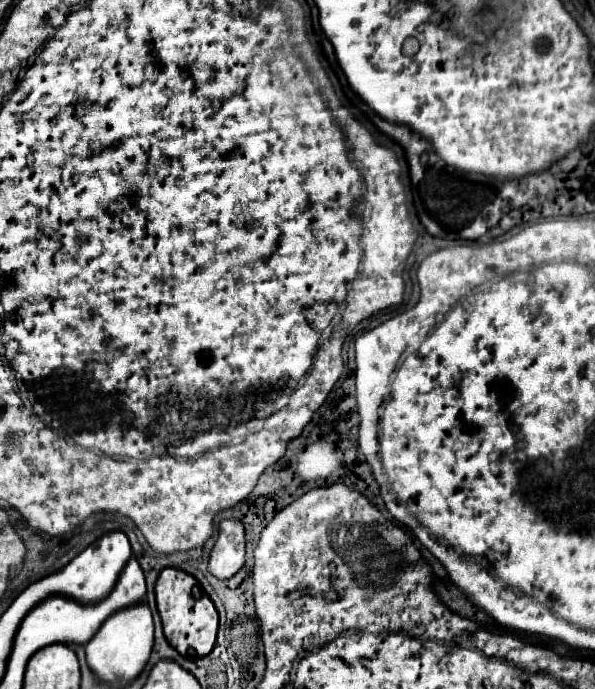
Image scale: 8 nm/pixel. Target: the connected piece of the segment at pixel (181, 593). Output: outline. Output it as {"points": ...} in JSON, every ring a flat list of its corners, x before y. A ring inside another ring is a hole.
{"points":[[164,568,156,582,156,604,164,626,164,636,180,656,204,658,212,652,218,632,218,612,194,576,178,568]]}

